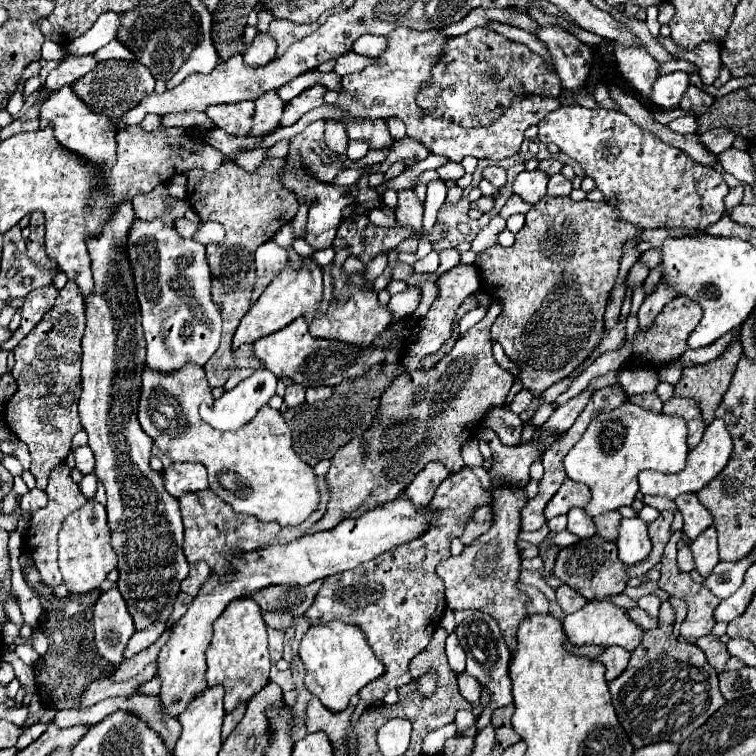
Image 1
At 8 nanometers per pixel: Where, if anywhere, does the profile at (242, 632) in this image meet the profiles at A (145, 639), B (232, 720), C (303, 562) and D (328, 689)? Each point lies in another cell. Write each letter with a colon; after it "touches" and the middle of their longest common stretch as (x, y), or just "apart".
A: apart
B: touches (236, 706)
C: touches (212, 634)
D: apart

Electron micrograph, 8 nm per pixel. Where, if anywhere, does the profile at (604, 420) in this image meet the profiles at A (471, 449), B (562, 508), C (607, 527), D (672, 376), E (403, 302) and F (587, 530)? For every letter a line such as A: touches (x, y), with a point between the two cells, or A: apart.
A: apart
B: touches (586, 485)
C: touches (606, 512)
D: apart
E: apart
F: touches (587, 514)

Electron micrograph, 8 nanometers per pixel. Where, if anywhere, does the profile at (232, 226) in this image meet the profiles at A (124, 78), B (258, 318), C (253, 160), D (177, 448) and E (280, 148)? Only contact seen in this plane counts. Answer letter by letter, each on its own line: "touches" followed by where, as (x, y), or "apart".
A: apart
B: touches (236, 328)
C: touches (244, 168)
D: touches (206, 378)
E: touches (275, 158)

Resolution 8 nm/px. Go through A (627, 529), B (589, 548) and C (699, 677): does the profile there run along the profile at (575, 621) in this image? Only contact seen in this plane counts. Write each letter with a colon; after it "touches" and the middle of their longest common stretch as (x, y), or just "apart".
A: apart
B: touches (597, 599)
C: touches (640, 642)

